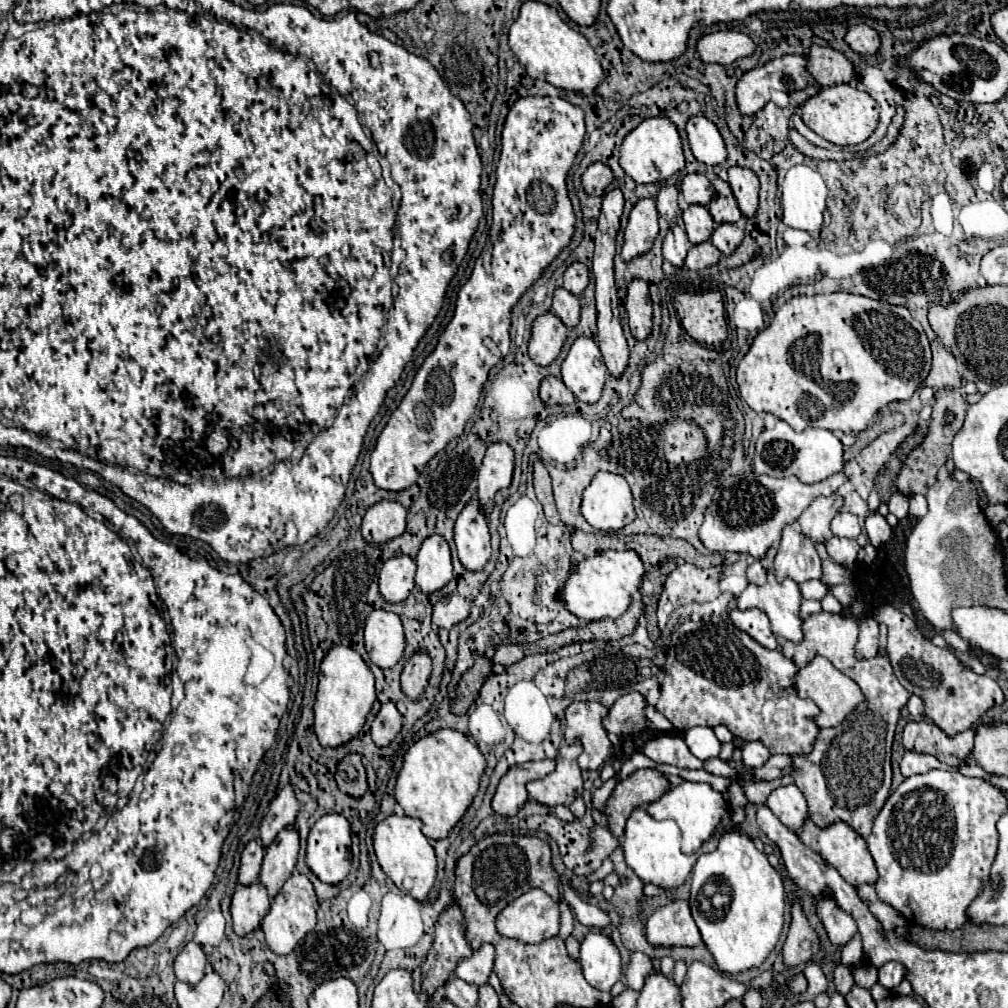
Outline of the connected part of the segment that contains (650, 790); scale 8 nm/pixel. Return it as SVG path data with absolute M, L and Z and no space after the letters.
M636 770L626 780L618 782L604 808L612 836L622 836L626 816L630 816L636 806L646 806L658 800L668 788L670 784L666 776L658 770Z

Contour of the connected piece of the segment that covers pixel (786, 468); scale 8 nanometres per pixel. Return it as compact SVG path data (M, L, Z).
M778 420L774 428L762 430L756 440L754 452L754 472L774 478L796 476L804 484L816 484L842 470L842 442L822 428L806 428L804 432L794 432L784 420Z

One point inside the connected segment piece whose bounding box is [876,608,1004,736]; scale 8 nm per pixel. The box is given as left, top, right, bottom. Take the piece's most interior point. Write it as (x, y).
(954, 698)

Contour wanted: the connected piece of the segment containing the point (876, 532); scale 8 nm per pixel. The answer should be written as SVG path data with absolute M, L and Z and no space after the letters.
M868 512L868 516L866 516L866 534L868 534L872 546L878 548L880 544L884 544L890 538L892 528L880 512Z

